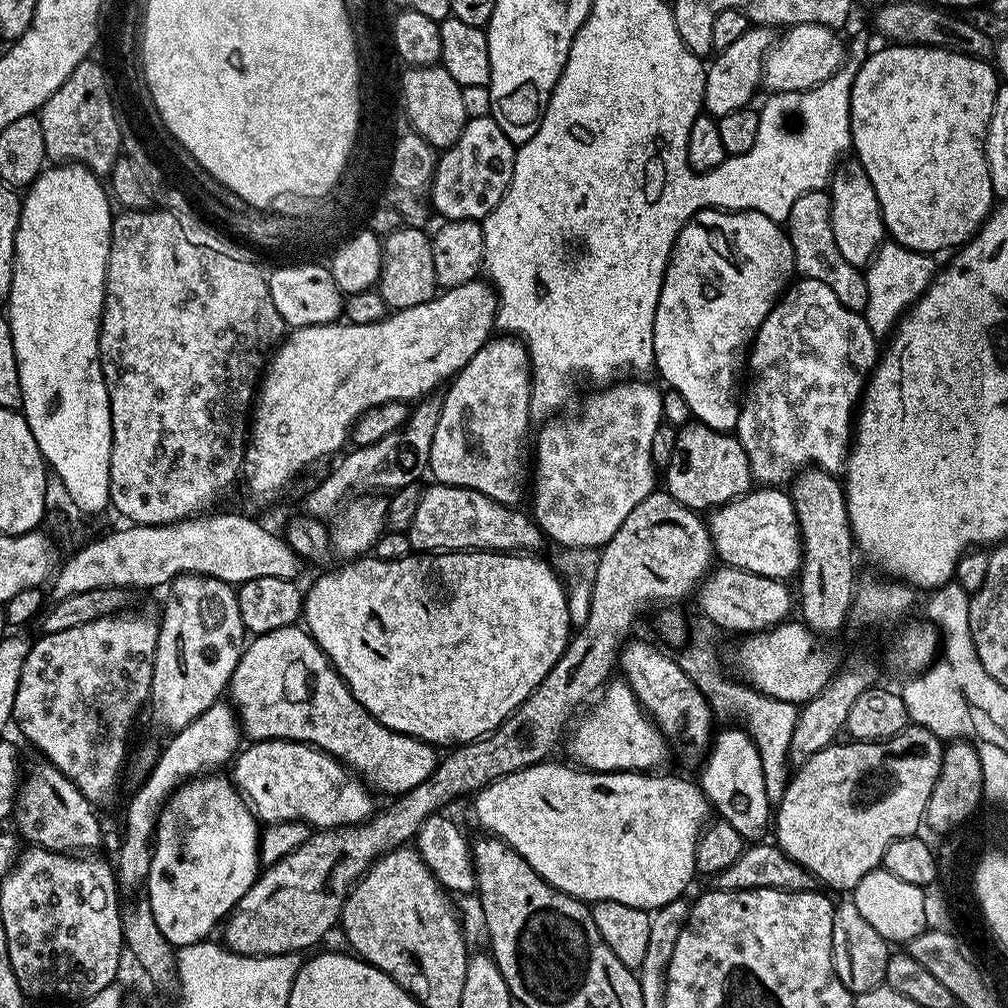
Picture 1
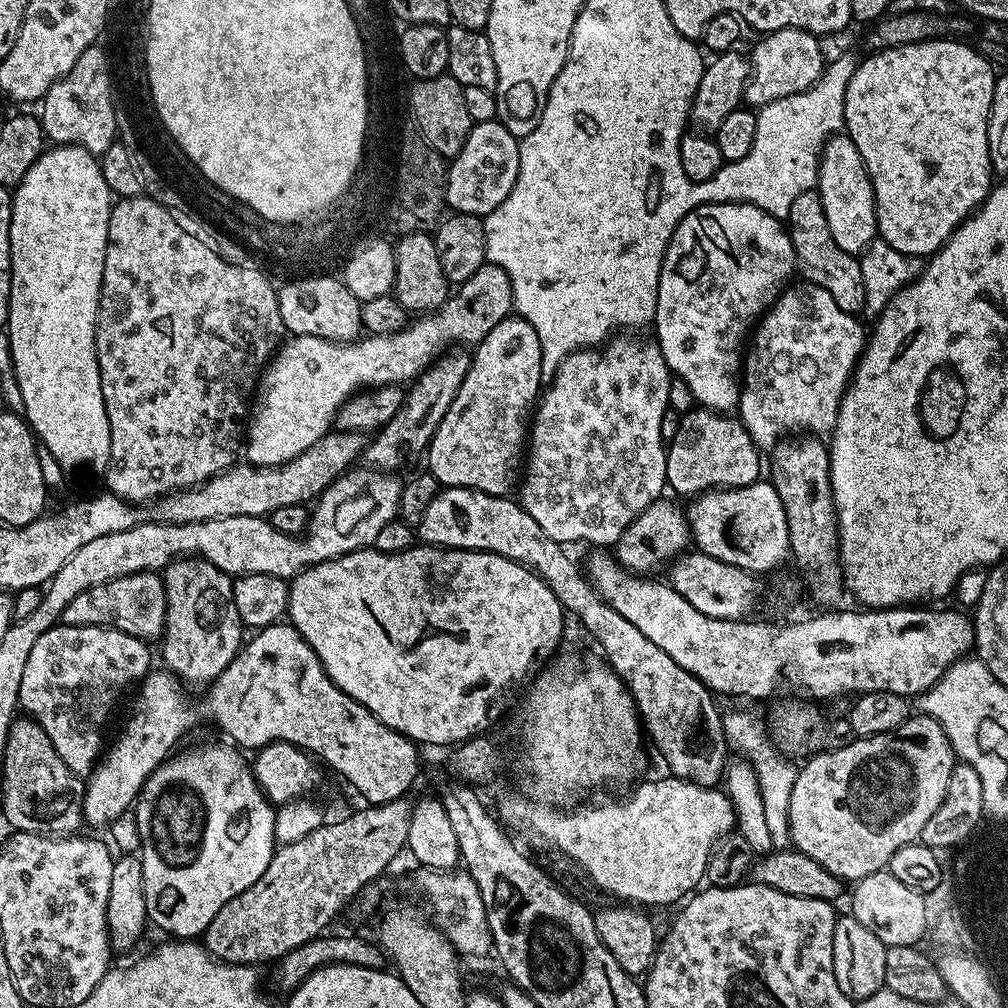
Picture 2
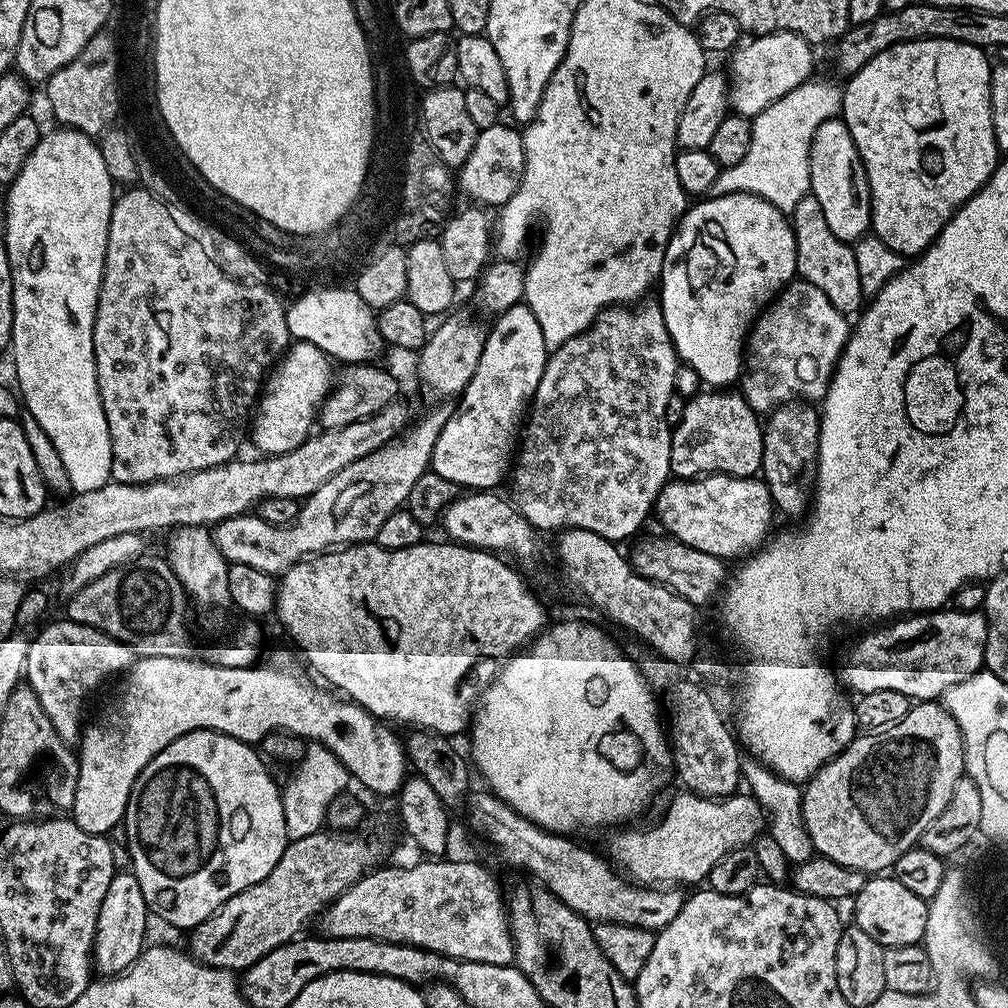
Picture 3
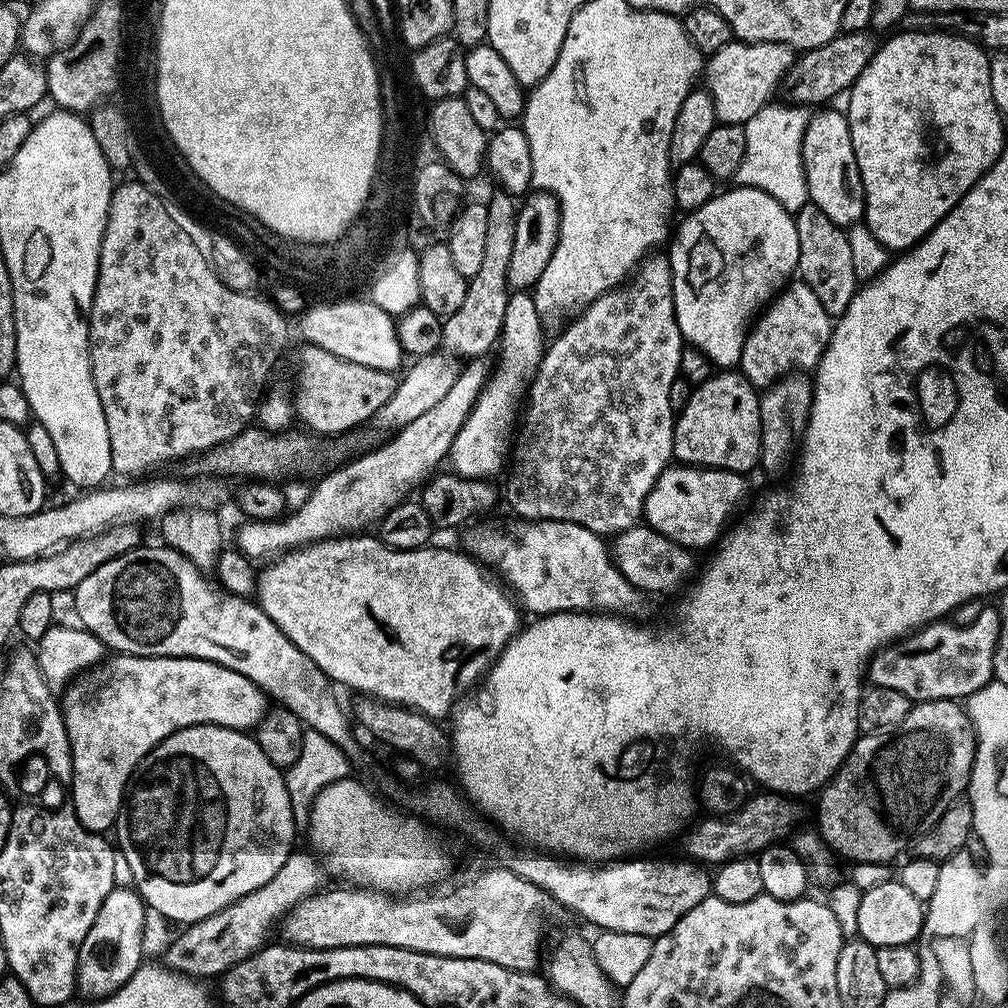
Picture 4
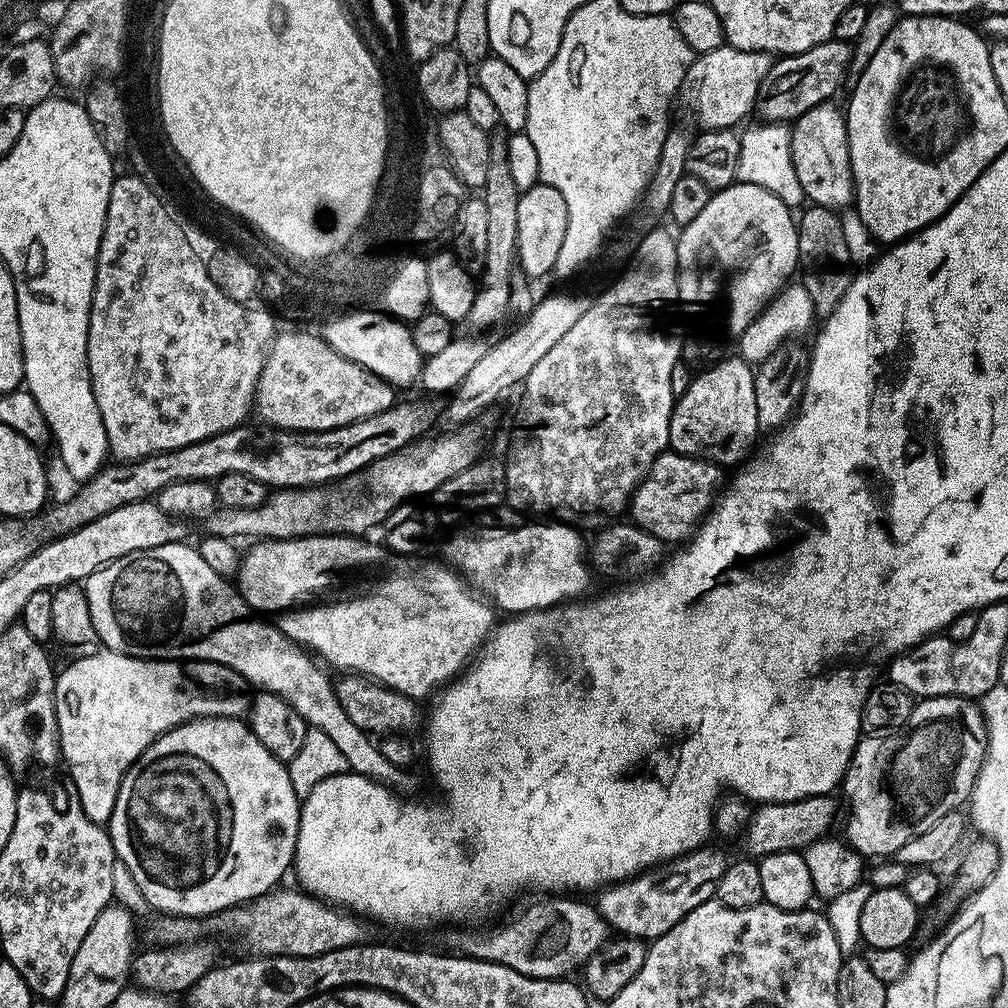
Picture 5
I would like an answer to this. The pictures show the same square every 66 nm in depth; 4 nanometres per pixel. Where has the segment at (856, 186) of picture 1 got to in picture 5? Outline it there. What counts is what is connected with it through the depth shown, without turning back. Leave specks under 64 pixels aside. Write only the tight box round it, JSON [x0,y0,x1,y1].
[790,102,856,210]

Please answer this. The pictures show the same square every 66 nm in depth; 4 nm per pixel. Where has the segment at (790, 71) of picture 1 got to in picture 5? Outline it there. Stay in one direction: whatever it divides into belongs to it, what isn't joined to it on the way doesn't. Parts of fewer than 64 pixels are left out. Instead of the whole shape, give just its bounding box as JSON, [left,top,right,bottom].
[682,42,773,128]

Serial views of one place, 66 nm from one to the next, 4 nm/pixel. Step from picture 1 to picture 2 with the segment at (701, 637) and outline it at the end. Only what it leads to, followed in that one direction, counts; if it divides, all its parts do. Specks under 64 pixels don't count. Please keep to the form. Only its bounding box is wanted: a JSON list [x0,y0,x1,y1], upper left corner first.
[721,710,797,849]

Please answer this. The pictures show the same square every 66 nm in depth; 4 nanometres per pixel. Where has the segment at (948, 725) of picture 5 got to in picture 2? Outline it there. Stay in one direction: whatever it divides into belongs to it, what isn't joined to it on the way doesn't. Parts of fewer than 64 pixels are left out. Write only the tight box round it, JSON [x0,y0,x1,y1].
[789,714,958,882]

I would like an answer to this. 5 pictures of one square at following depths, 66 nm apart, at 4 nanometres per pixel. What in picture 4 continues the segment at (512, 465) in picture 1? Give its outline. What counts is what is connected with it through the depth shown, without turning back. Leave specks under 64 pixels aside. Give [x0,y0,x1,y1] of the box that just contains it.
[447,291,546,480]

